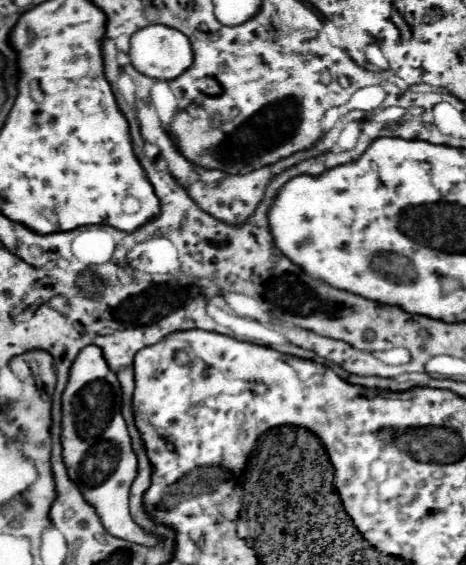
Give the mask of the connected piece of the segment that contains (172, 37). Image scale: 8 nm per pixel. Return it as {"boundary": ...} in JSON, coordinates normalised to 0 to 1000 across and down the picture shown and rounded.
{"boundary":[[[322,44],[300,51],[296,58],[283,62],[279,69],[279,112],[309,133],[326,136],[326,140],[373,140],[382,136],[391,126],[399,126],[412,112],[412,83],[408,73],[395,58],[365,51],[356,44]]]}

